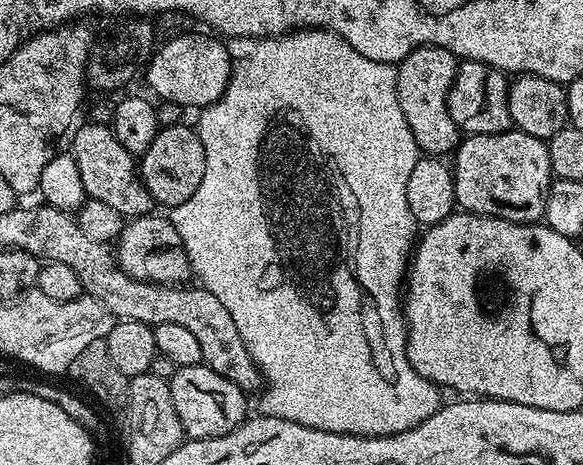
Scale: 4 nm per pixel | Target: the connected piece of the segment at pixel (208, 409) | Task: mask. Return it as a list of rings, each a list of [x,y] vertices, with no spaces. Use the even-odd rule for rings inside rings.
[[[205,363],[200,365],[179,365],[176,375],[172,375],[170,390],[172,403],[176,403],[176,415],[180,415],[182,432],[190,439],[208,439],[228,435],[242,422],[247,420],[247,394],[236,383],[224,379],[224,375],[216,375]]]

